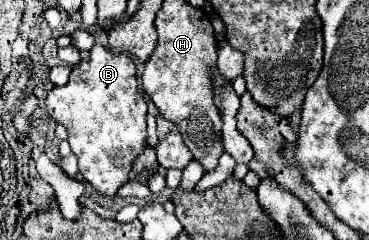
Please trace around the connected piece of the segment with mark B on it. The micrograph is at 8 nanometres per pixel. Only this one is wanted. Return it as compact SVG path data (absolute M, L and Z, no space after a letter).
M95 43L89 59L73 67L69 83L53 87L45 99L49 117L63 125L69 135L71 151L79 157L83 179L101 195L113 197L127 183L131 163L147 143L147 103L137 89L135 63L127 53L111 53Z

